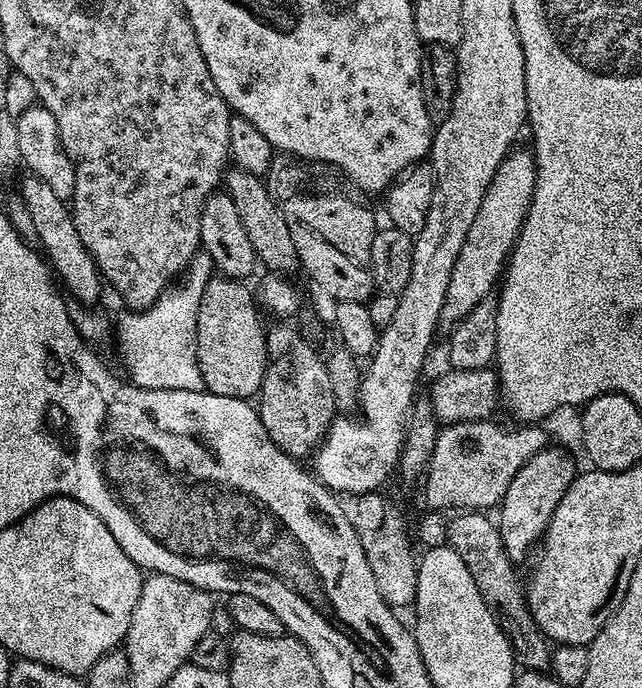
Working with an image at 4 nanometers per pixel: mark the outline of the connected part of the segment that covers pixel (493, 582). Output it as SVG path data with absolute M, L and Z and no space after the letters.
M464 510L448 520L447 547L453 548L466 562L466 570L470 570L470 578L474 578L474 586L478 586L478 594L493 609L500 629L512 647L512 657L521 669L529 672L543 672L552 663L552 648L544 631L532 620L532 611L526 603L526 588L516 577L517 565L506 554L506 546L502 546L502 534L497 521L491 515L480 510Z

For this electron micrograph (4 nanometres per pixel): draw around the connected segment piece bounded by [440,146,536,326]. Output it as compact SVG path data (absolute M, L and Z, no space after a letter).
M513 147L498 166L482 206L478 206L478 214L474 214L470 234L466 234L466 242L462 242L462 252L458 254L458 262L454 262L450 286L446 286L446 302L440 311L445 325L456 325L474 310L474 306L478 306L478 302L482 302L482 298L493 295L512 254L512 247L520 236L520 227L524 225L536 185L536 157L527 147L520 147Z

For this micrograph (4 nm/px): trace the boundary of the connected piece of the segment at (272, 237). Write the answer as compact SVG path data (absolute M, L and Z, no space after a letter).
M229 167L222 181L228 197L234 202L238 214L242 218L242 226L246 226L246 235L250 237L250 246L254 246L254 254L261 265L264 264L269 273L292 274L300 268L298 250L294 250L294 238L290 238L290 226L286 226L286 218L282 218L282 210L278 210L276 197L270 194L267 183L261 177L250 174L245 168Z

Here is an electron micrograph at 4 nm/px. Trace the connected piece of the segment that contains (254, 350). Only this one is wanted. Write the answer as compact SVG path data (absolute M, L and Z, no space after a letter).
M229 276L209 278L198 311L196 356L207 391L222 394L222 398L251 401L262 386L269 358L266 324L260 321L253 289L248 286Z

